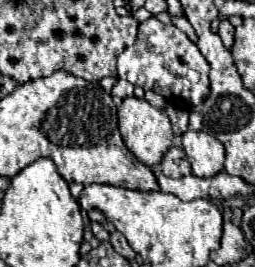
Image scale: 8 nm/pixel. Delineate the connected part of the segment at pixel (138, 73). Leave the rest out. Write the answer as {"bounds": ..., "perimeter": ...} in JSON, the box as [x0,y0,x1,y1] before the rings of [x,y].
{"bounds":[118,17,208,107],"perimeter":[[[150,17],[148,21],[138,25],[136,43],[126,47],[118,57],[118,77],[130,81],[144,91],[154,91],[162,95],[170,105],[188,107],[200,105],[208,93],[208,63],[198,51],[198,47],[188,39],[186,33],[176,29],[174,25],[164,25],[158,19]]]}

